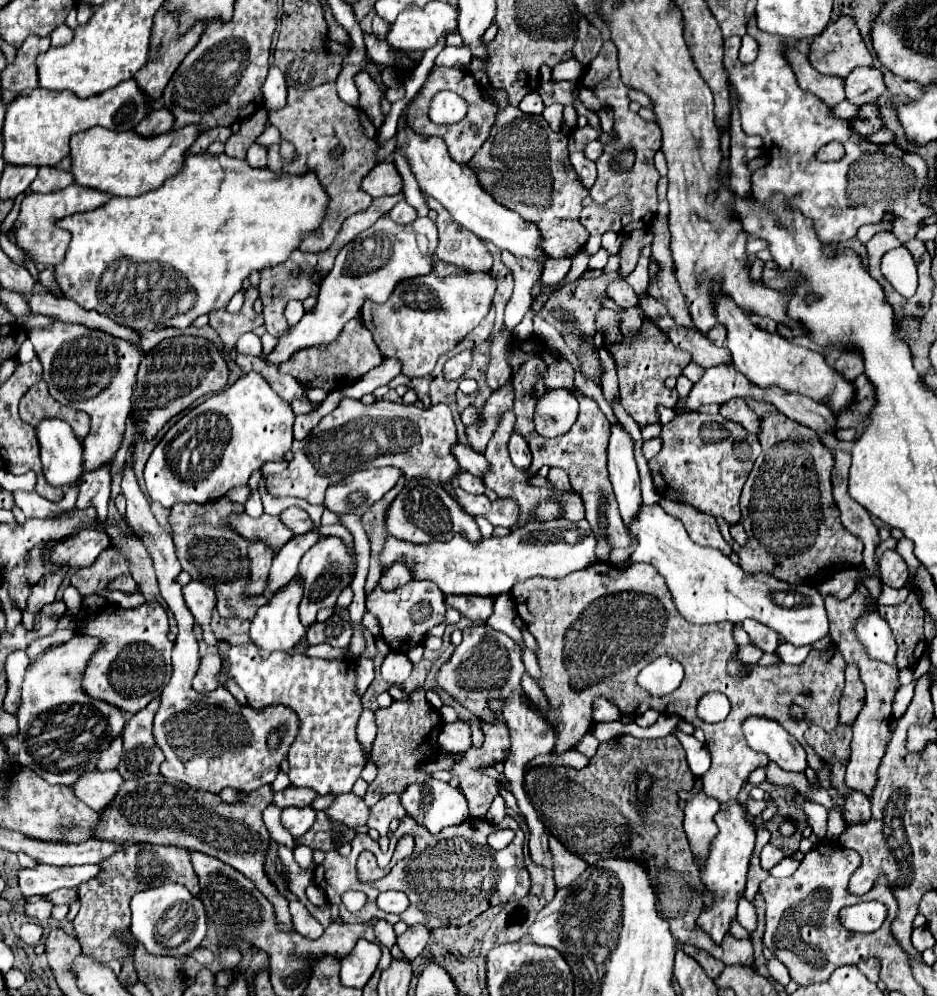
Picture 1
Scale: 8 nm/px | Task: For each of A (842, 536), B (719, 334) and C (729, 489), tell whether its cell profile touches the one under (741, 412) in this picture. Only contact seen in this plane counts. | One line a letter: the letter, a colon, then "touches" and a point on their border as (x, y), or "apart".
A: touches (760, 426)
B: apart
C: touches (738, 423)

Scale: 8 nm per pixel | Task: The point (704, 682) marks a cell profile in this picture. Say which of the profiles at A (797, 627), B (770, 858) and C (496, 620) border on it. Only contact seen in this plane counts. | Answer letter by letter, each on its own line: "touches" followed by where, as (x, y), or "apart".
A: touches (673, 599)
B: apart
C: touches (515, 603)

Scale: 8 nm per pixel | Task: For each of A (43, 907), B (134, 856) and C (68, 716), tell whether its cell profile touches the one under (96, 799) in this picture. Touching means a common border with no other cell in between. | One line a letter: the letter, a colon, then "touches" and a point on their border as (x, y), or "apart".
A: apart
B: apart
C: touches (82, 775)

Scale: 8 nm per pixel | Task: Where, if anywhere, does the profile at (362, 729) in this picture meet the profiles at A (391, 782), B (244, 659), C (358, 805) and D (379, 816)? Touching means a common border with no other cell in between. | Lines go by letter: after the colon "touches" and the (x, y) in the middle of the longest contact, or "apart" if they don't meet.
A: touches (375, 735)
B: touches (357, 737)
C: apart
D: apart

